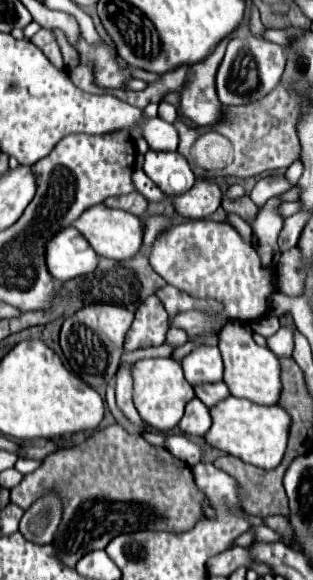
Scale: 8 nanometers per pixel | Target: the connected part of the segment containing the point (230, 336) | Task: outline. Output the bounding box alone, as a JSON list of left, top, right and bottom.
[218,322,282,404]

